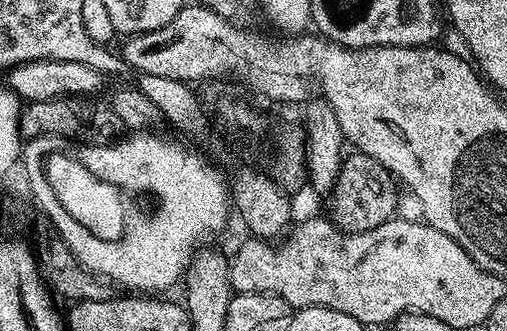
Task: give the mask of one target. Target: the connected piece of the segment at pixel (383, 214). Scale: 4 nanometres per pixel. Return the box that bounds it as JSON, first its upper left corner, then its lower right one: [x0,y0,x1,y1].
[328,151,398,234]

